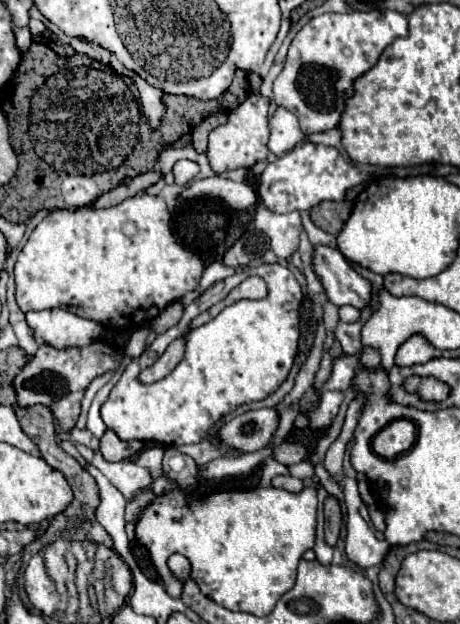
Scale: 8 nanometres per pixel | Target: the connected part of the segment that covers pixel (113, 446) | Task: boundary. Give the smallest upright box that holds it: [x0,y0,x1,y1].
[101,430,143,462]

